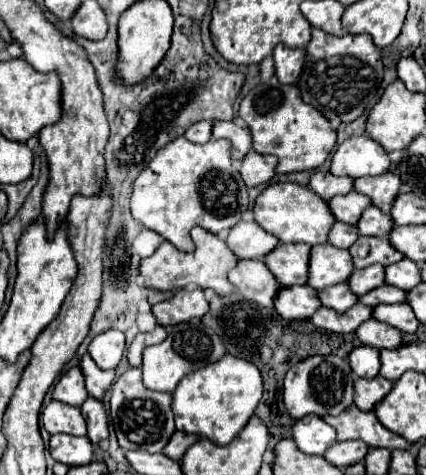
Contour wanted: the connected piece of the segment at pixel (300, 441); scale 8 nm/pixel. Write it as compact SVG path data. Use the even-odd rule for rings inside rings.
M306 415L292 427L292 439L298 449L308 455L324 455L326 447L336 441L336 431L318 415Z

